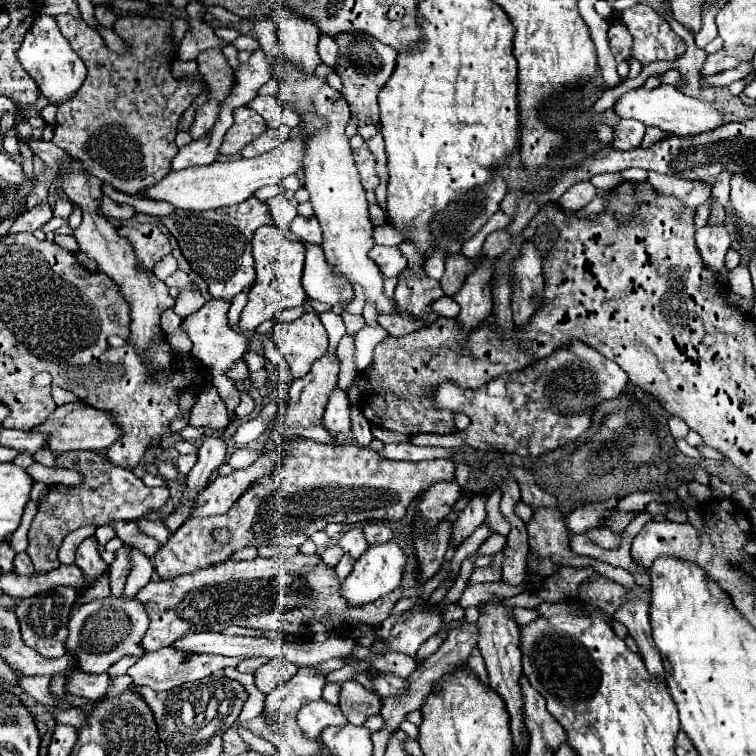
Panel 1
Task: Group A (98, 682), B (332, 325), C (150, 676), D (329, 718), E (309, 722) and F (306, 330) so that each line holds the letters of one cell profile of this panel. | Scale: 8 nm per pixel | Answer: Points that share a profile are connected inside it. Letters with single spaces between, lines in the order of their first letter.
A
B
C
D E
F

